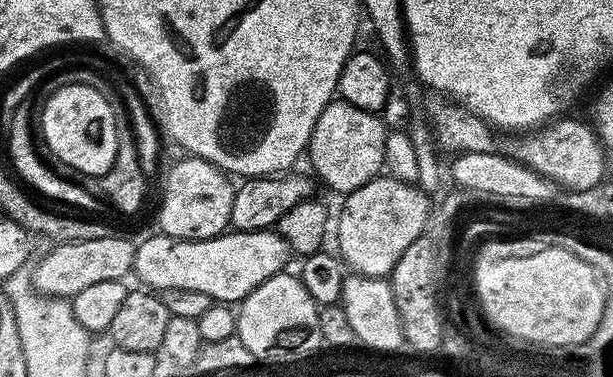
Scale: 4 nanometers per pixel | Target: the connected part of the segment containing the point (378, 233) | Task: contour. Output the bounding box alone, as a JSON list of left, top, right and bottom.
[337,176,433,278]

